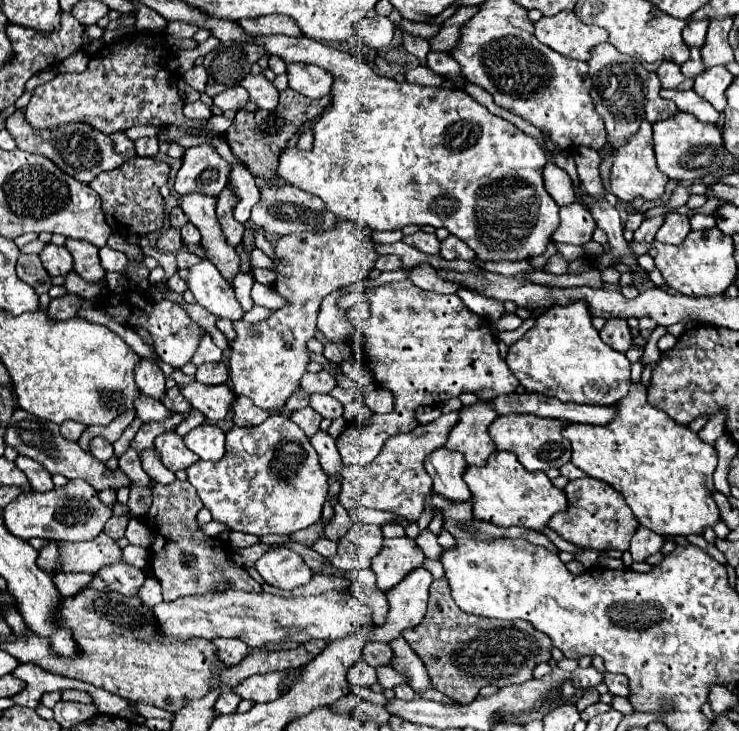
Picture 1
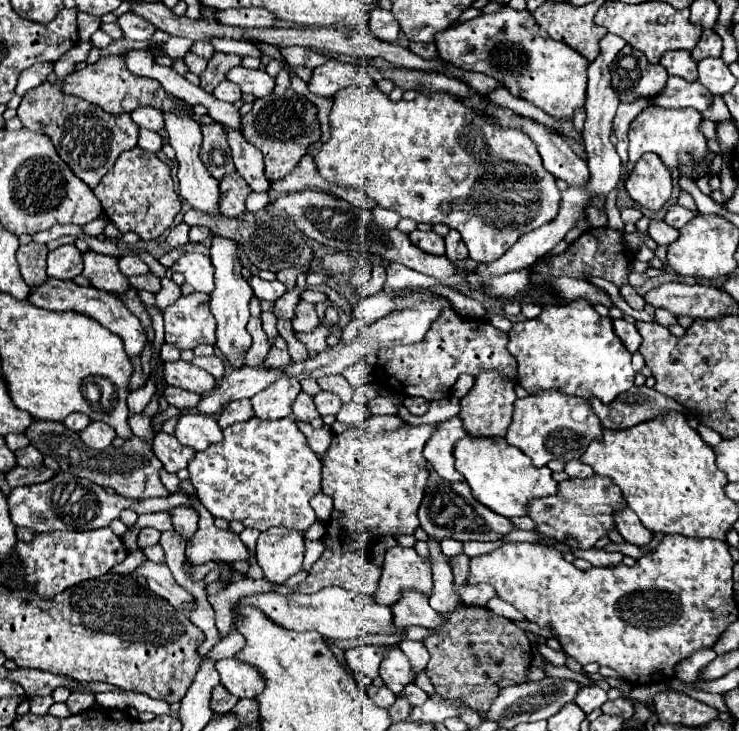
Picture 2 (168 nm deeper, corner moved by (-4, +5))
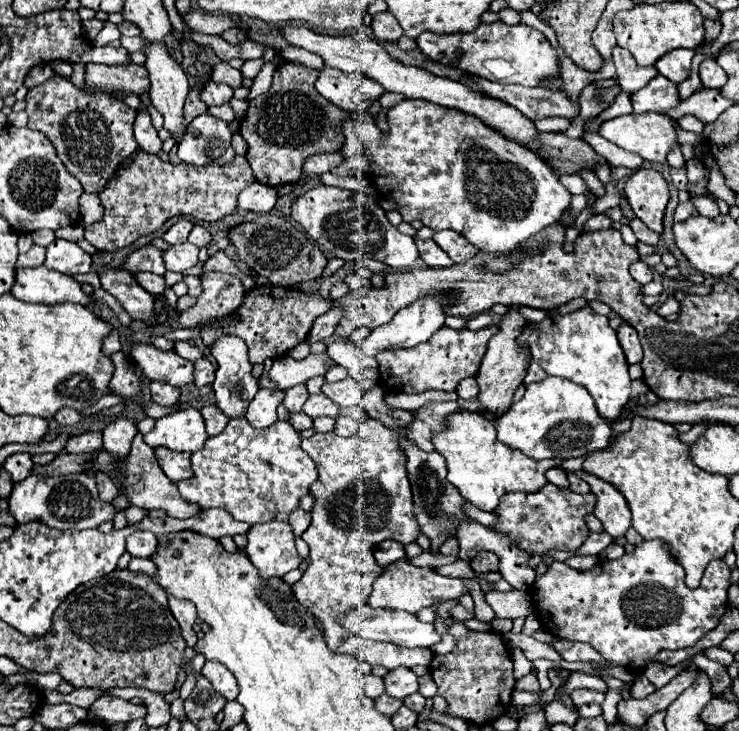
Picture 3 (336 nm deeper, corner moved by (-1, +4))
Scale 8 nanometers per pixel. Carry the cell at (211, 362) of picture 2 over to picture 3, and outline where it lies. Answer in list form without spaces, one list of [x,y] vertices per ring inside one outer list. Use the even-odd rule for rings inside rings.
[[[198,359],[194,361],[194,385],[196,387],[206,387],[212,385],[214,381],[214,365],[208,359]]]

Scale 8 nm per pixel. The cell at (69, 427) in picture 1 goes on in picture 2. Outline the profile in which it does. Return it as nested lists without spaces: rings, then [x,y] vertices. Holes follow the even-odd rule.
[[[75,412],[75,414],[67,416],[63,424],[65,424],[69,430],[73,430],[73,432],[83,432],[83,430],[85,430],[85,428],[91,424],[91,418],[87,418],[85,414]]]

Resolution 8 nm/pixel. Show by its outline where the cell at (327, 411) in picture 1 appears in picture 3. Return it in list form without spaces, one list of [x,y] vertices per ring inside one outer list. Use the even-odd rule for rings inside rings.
[[[318,393],[318,395],[310,395],[302,407],[302,411],[316,419],[316,417],[340,417],[340,407],[336,407],[336,403],[332,403],[324,393]]]

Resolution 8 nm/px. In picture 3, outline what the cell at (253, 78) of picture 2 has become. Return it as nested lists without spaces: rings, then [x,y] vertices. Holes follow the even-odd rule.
[[[218,63],[212,67],[210,79],[216,83],[226,83],[230,87],[240,87],[242,85],[242,73],[234,69],[230,63]]]

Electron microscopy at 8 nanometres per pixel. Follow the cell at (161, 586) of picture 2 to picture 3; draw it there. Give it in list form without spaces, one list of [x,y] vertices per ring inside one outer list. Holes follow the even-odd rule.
[[[168,597],[170,601],[170,611],[172,615],[176,617],[178,625],[180,625],[180,633],[182,633],[182,639],[186,641],[188,647],[194,647],[198,637],[192,629],[192,625],[196,623],[196,607],[190,603],[190,601],[180,601],[176,597]]]

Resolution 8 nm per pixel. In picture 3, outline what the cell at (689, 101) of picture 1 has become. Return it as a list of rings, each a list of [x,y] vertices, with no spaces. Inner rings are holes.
[[[656,75],[646,87],[632,93],[634,113],[644,113],[644,111],[664,113],[664,111],[676,107],[678,103],[680,103],[680,99],[678,99],[676,85],[662,75]]]

